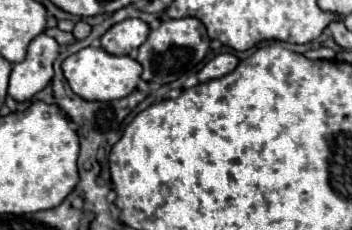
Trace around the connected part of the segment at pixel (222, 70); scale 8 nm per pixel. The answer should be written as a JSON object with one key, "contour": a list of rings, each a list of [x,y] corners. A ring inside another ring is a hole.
{"contour":[[[220,53],[216,55],[212,61],[208,61],[204,65],[204,69],[198,73],[198,81],[200,83],[206,83],[210,79],[218,79],[218,77],[224,77],[228,75],[230,71],[234,71],[238,65],[238,59],[232,55],[232,53]]]}

